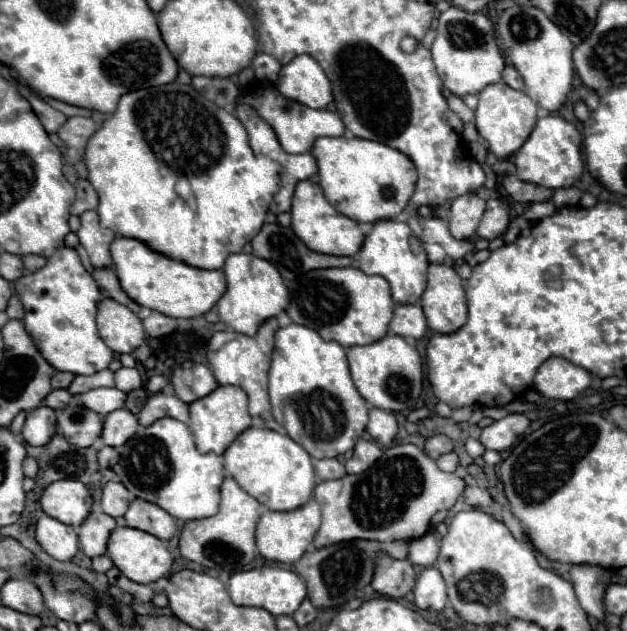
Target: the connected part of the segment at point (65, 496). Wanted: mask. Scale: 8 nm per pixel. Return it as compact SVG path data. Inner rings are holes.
M75 479L55 481L43 491L41 501L43 501L43 511L49 517L73 527L79 527L89 517L93 507L93 497L89 487Z

